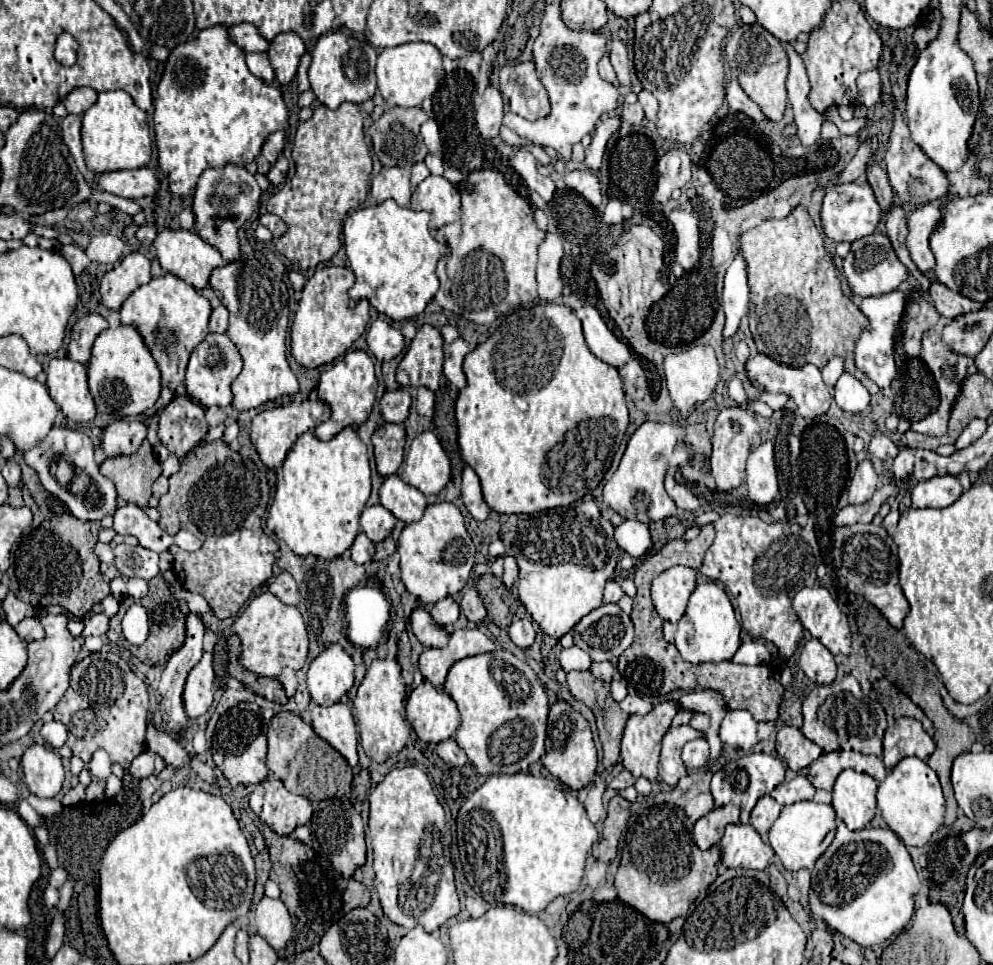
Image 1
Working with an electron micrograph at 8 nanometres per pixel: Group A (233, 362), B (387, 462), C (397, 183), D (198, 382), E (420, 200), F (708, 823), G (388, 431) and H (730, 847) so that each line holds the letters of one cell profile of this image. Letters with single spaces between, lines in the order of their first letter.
A D
B G
C
E
F
H

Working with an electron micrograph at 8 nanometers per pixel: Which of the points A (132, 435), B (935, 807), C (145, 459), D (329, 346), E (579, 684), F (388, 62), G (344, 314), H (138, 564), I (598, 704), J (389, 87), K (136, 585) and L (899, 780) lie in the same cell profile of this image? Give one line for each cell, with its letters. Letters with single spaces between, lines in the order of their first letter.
A
B L
C
D G
E I
F J
H
K

